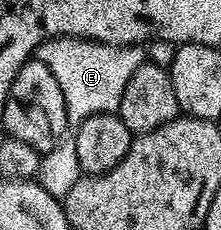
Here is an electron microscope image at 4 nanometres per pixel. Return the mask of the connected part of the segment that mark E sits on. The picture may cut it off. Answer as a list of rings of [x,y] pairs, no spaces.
[[[49,38],[39,44],[35,58],[51,68],[59,84],[59,92],[63,92],[66,123],[75,128],[80,122],[87,120],[87,116],[117,111],[123,88],[127,88],[127,80],[135,76],[135,68],[147,61],[147,50],[141,44],[112,46],[92,42],[90,38]]]

